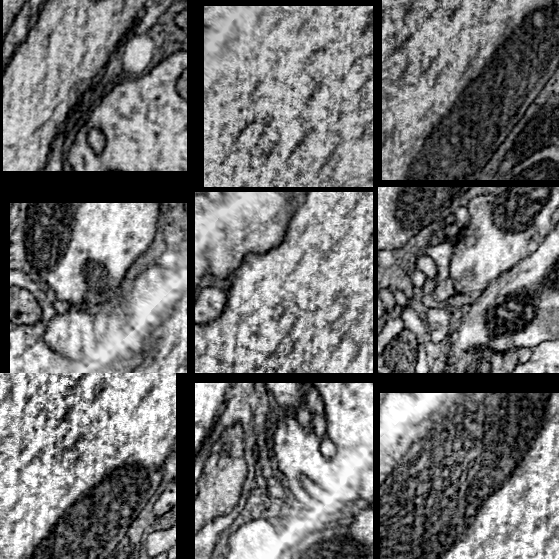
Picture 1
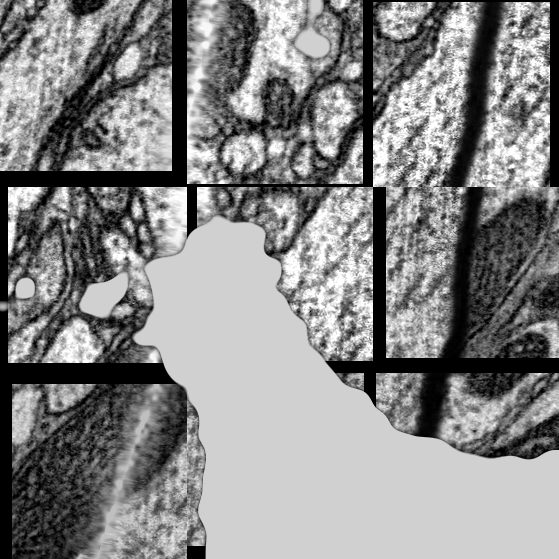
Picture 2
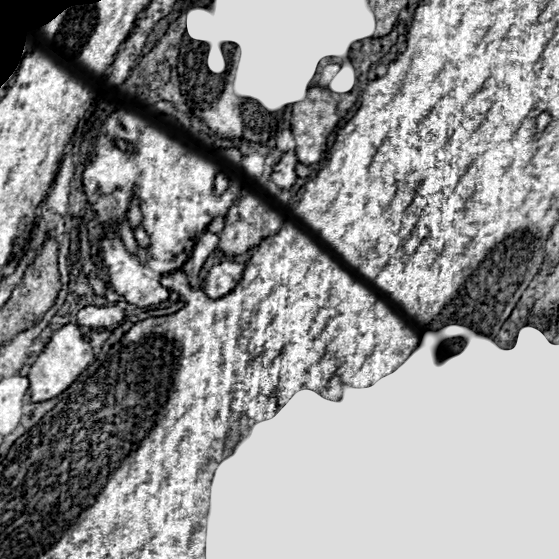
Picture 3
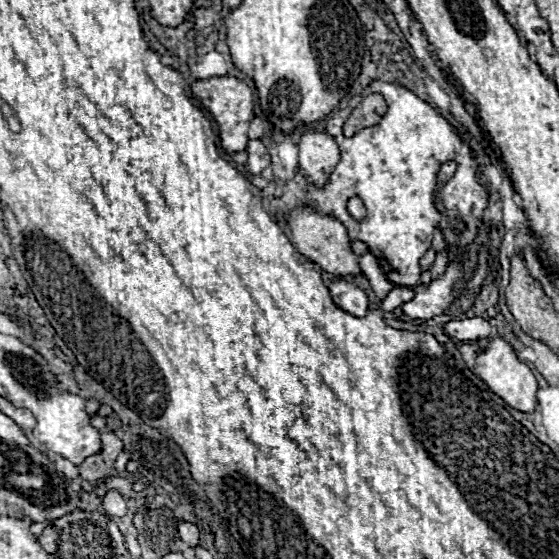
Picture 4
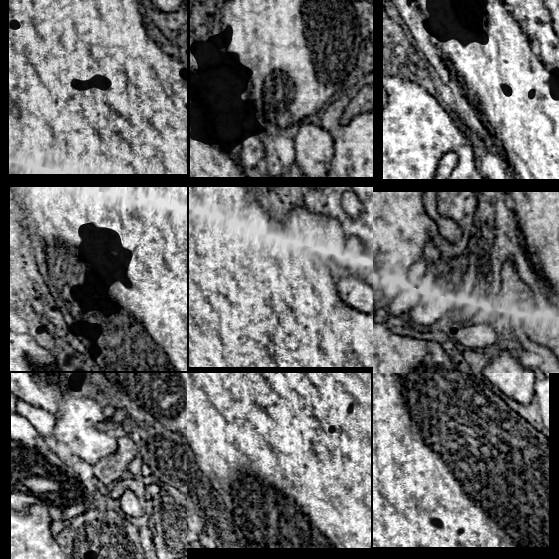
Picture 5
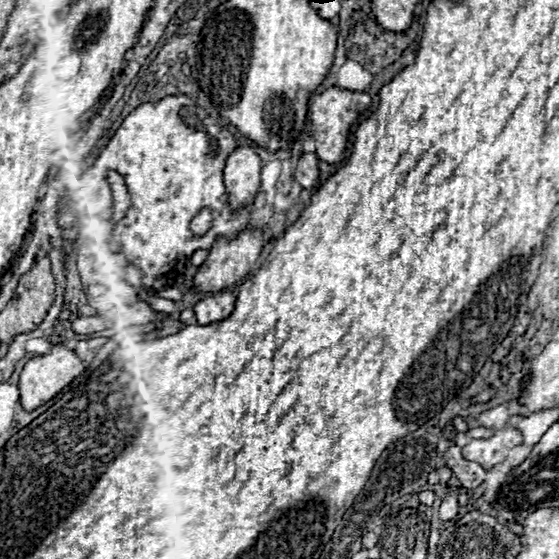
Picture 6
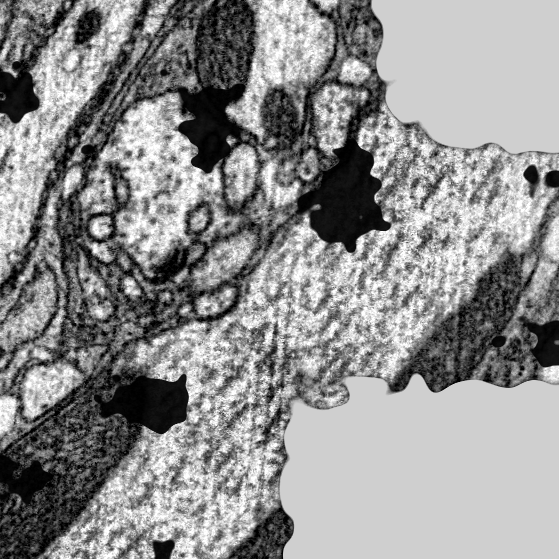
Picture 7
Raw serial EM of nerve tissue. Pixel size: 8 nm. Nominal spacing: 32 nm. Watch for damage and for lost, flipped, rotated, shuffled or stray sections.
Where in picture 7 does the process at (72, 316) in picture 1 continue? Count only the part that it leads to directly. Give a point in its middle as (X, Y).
(240, 168)

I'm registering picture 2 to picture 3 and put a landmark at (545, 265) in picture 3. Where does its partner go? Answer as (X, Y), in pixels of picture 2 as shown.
(547, 243)

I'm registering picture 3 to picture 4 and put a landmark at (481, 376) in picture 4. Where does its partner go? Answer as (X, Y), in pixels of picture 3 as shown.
(85, 366)

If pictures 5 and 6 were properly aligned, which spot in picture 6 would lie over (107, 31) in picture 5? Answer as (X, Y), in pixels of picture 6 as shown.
(453, 52)

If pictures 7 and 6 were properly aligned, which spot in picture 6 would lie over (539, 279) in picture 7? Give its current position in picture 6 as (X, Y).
(540, 286)

